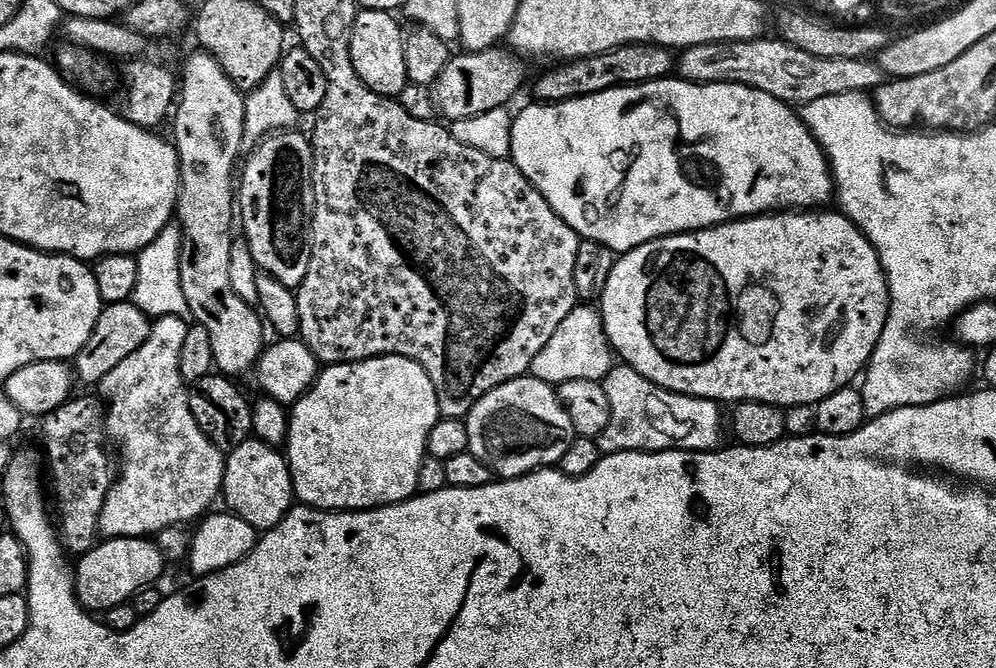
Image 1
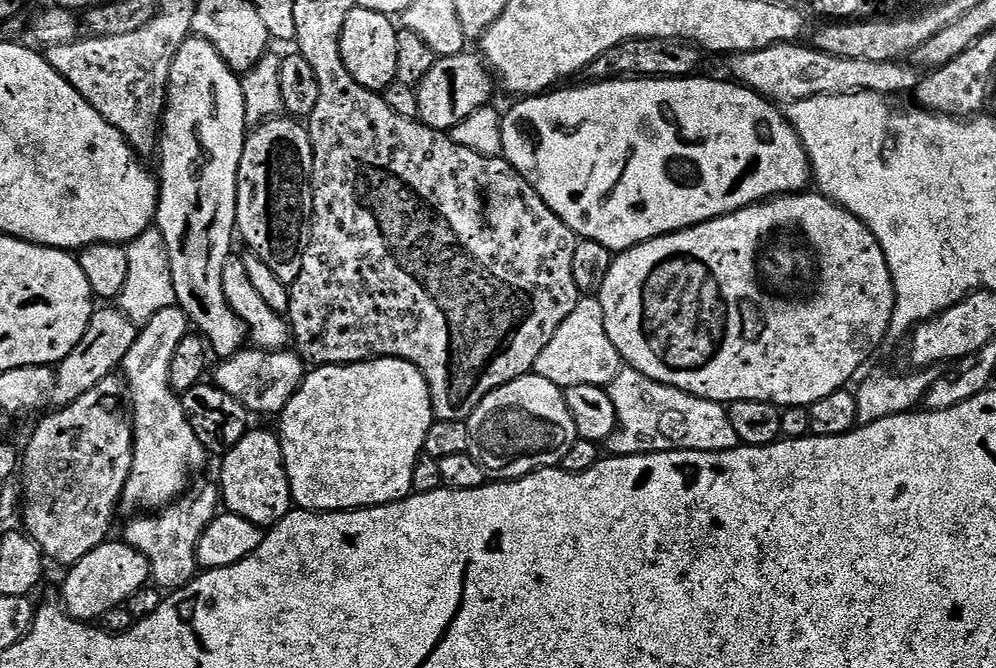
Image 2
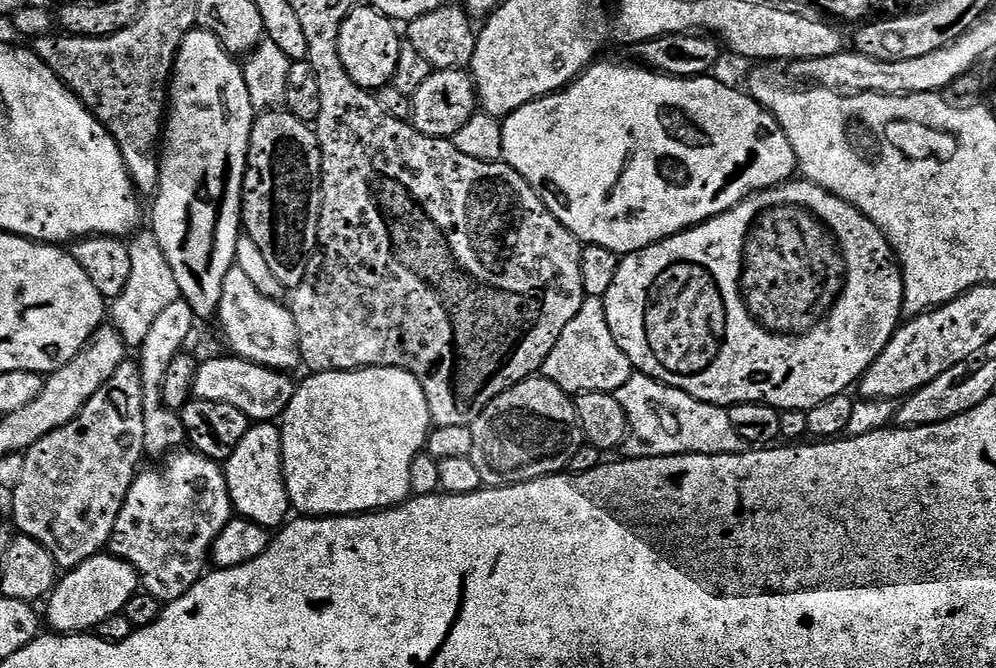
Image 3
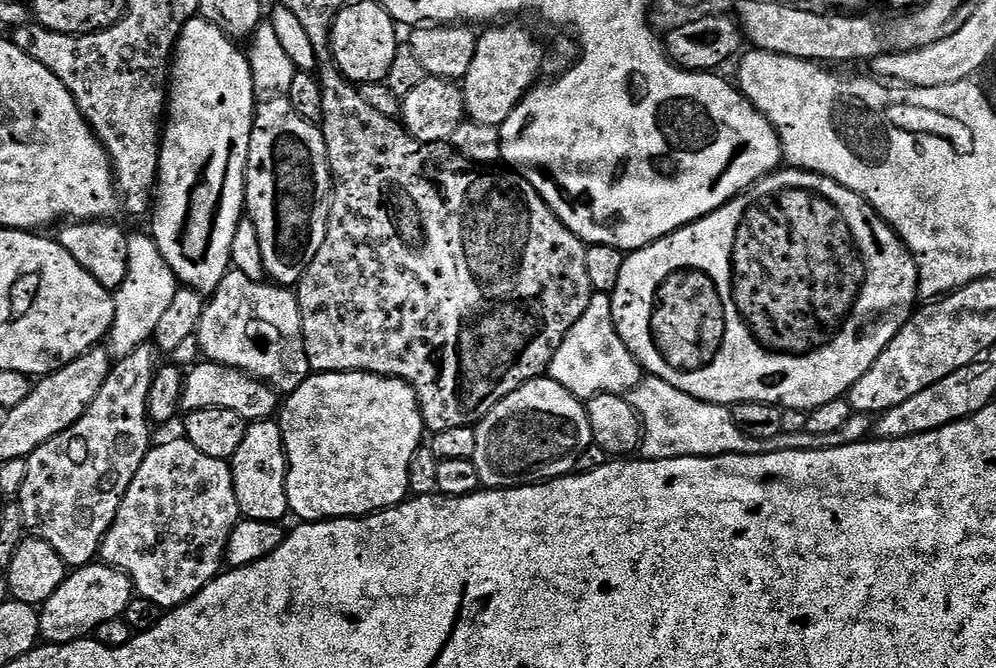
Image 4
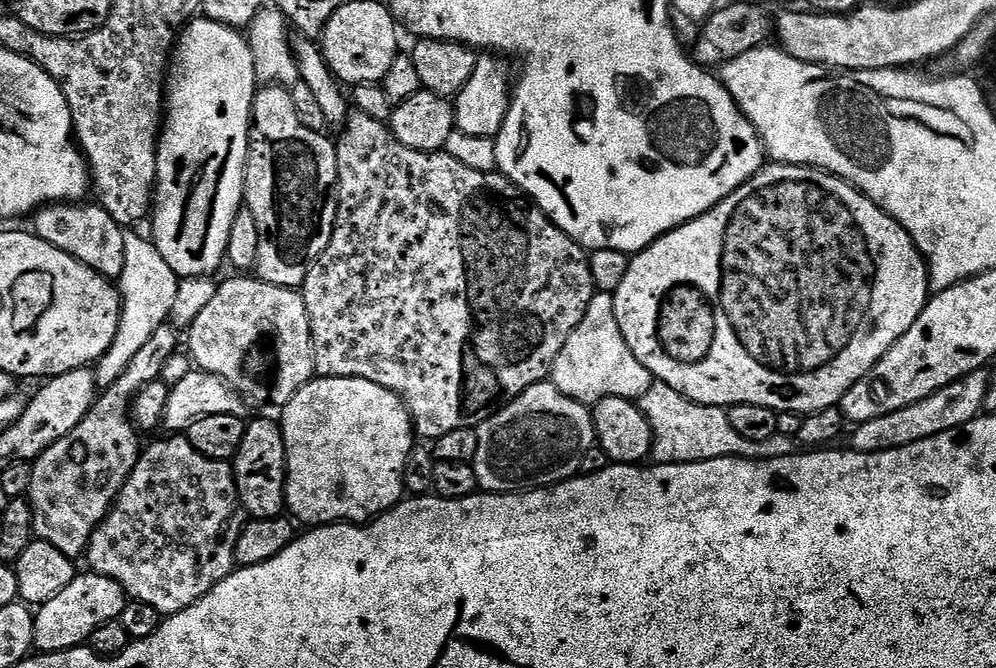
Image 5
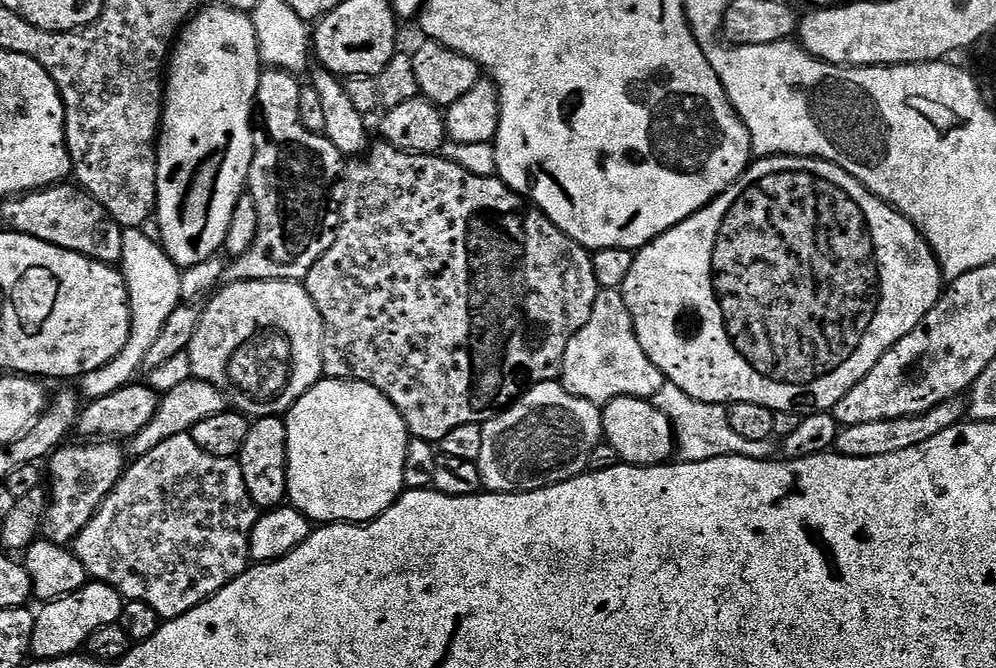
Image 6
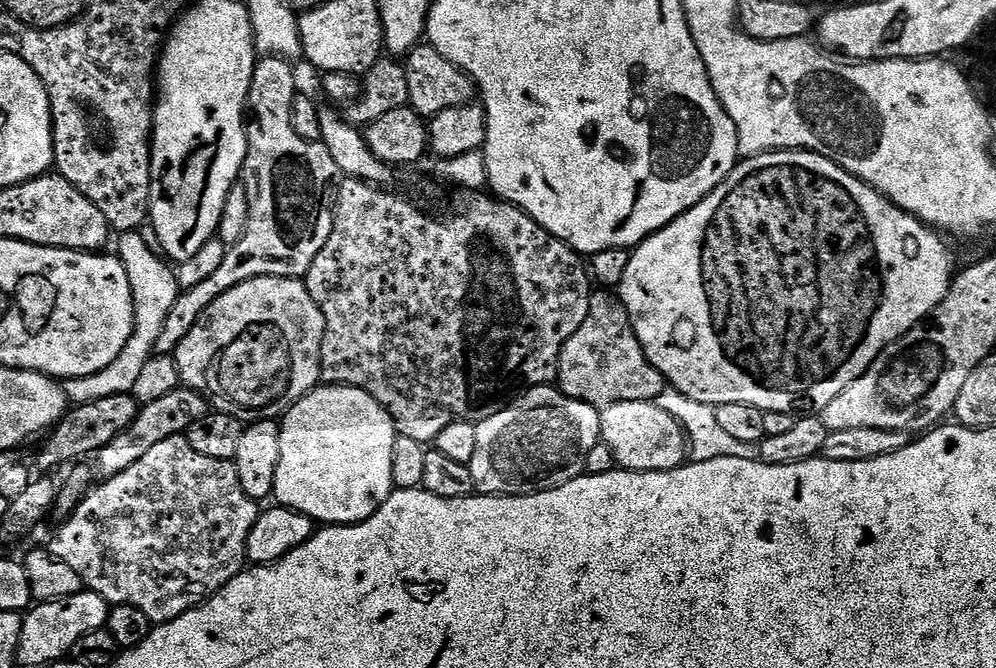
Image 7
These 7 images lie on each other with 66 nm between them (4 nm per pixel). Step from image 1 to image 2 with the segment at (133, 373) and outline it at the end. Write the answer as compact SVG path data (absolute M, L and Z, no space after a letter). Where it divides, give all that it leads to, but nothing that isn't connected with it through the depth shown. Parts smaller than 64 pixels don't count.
M179 306L158 310L139 329L134 346L126 354L122 376L132 398L132 427L136 437L132 473L119 502L119 511L132 518L145 510L167 508L188 491L194 478L210 460L210 453L194 434L184 401L172 387L174 350L190 335L190 321Z

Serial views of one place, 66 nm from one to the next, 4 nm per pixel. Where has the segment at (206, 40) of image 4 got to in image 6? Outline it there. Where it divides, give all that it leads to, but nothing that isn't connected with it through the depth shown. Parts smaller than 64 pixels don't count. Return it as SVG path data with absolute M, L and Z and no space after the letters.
M223 6L206 8L197 11L185 23L178 39L175 41L170 53L170 59L167 61L162 131L159 133L156 146L156 211L154 220L155 223L160 223L158 240L163 247L164 253L181 270L198 266L198 262L206 262L213 259L223 249L226 242L226 234L230 230L230 222L234 218L236 203L240 201L241 196L245 195L248 171L254 158L254 138L252 137L254 131L254 101L256 99L256 91L258 90L258 82L260 81L262 61L260 51L258 50L258 42L256 41L256 31L252 25L252 17L247 12L239 12L233 8L225 8Z

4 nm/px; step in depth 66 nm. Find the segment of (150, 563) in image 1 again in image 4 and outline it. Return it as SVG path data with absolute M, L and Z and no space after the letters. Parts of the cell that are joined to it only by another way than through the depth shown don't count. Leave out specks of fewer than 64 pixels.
M103 562L87 564L69 571L62 586L58 586L58 590L54 590L39 609L39 635L50 644L69 644L91 637L102 622L121 619L133 599L132 580L125 572Z

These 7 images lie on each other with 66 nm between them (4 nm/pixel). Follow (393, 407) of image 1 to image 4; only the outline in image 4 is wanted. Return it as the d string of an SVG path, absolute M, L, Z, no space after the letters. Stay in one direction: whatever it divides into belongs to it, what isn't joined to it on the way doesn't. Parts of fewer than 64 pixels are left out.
M321 372L309 375L292 392L287 393L282 407L278 412L278 423L284 439L284 452L288 455L288 477L286 478L286 494L288 495L288 510L300 522L319 522L322 520L347 520L349 518L363 518L386 508L393 508L395 504L403 504L408 491L408 471L410 458L422 447L423 436L426 436L424 419L420 413L420 403L415 390L405 380L395 380L389 376L375 376L369 372Z

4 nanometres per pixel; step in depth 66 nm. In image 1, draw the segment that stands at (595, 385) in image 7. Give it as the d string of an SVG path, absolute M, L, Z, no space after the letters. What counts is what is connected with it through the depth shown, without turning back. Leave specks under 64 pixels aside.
M578 306L562 321L562 326L554 330L554 338L542 346L542 354L534 358L531 375L553 386L579 380L598 380L603 382L606 374L614 367L614 349L608 343L604 329L604 319L592 306Z

